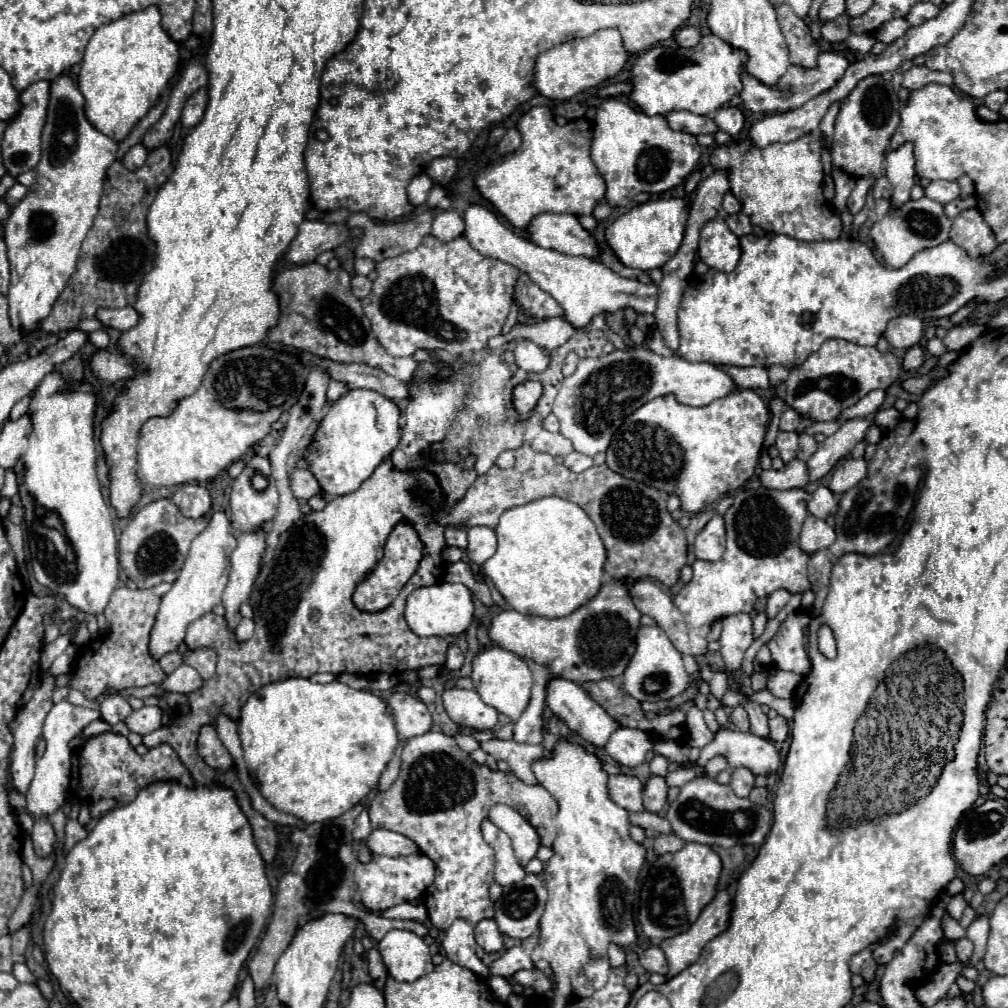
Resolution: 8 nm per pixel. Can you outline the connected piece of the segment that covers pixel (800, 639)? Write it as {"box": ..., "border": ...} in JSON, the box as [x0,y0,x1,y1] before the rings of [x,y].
{"box":[768,612,812,676],"border":[[[792,612],[788,618],[780,624],[774,638],[768,642],[768,648],[772,652],[772,664],[780,670],[794,672],[798,676],[806,676],[812,668],[806,646],[804,646],[804,632],[810,624],[808,612]]]}

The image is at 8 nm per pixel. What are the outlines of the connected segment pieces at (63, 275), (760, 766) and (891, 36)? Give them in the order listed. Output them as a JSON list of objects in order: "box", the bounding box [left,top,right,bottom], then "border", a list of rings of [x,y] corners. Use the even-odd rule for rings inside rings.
[{"box":[4,76,118,330],"border":[[[58,76],[50,84],[50,114],[42,132],[42,160],[34,168],[36,182],[20,200],[6,220],[4,240],[12,266],[8,290],[10,320],[14,328],[34,330],[44,320],[64,286],[68,284],[80,244],[98,212],[108,166],[116,160],[118,142],[98,132],[84,114],[84,96],[70,76]],[[24,256],[28,266],[20,274],[16,262]]]},{"box":[696,728,780,776],"border":[[[728,728],[716,732],[714,740],[702,748],[696,764],[704,766],[714,756],[724,756],[728,760],[728,768],[744,766],[752,770],[756,776],[768,776],[780,768],[780,754],[768,738]]]},{"box":[874,18,910,44],"border":[[[894,18],[894,20],[884,22],[884,24],[874,32],[874,36],[876,36],[876,40],[880,40],[880,42],[884,42],[884,44],[892,44],[894,40],[902,38],[908,28],[910,28],[910,24],[908,24],[906,18]]]}]

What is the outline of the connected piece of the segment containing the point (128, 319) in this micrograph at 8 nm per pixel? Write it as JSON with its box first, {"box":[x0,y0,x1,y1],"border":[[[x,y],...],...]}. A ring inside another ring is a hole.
{"box":[96,306,140,330],"border":[[[126,306],[122,310],[110,310],[110,308],[100,308],[100,312],[96,312],[96,318],[108,326],[108,328],[116,328],[116,330],[130,330],[140,322],[140,314],[136,312],[134,306]]]}

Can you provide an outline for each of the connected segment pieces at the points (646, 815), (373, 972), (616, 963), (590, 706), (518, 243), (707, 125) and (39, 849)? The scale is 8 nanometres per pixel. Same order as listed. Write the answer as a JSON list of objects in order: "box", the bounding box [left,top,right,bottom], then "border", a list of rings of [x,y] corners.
[{"box":[630,812,674,838],"border":[[[630,812],[630,822],[636,826],[642,826],[646,830],[646,836],[656,838],[662,834],[674,834],[668,820],[652,812]]]},{"box":[366,948,386,990],"border":[[[370,948],[366,956],[368,956],[368,966],[370,966],[370,976],[374,980],[374,986],[378,990],[382,990],[384,988],[384,982],[386,982],[386,966],[380,960],[378,948]]]},{"box":[608,944,626,968],"border":[[[610,944],[610,948],[608,948],[608,960],[610,960],[610,966],[612,968],[620,968],[620,966],[626,964],[624,952],[616,944]]]},{"box":[546,676,620,746],"border":[[[558,676],[552,678],[552,680],[548,682],[548,686],[546,686],[546,704],[550,706],[550,710],[552,710],[556,716],[560,716],[560,718],[568,724],[570,730],[578,732],[584,740],[592,742],[594,746],[604,746],[604,744],[608,742],[610,734],[620,726],[614,718],[608,716],[608,712],[606,712],[598,702],[594,702],[594,700],[584,692],[582,686],[570,684],[570,680],[564,680],[564,678],[558,678]]]},{"box":[464,204,658,328],"border":[[[470,204],[466,208],[464,222],[466,222],[464,236],[468,238],[472,248],[476,248],[484,256],[492,256],[496,260],[512,264],[520,272],[528,274],[544,292],[548,292],[564,308],[566,322],[570,322],[574,328],[586,326],[596,314],[616,312],[626,306],[634,308],[638,314],[654,314],[656,310],[656,296],[658,296],[656,284],[642,284],[638,280],[620,278],[610,268],[592,258],[566,256],[556,250],[540,248],[538,244],[514,234],[498,220],[498,216],[492,210],[480,204]]]},{"box":[666,110,718,136],"border":[[[686,110],[670,112],[666,116],[666,120],[668,120],[672,130],[682,130],[682,132],[688,132],[688,134],[694,134],[694,136],[698,136],[698,134],[716,134],[718,132],[718,126],[710,116],[692,114],[692,112],[686,112]]]},{"box":[32,818,54,858],"border":[[[36,818],[32,840],[34,840],[34,850],[40,858],[50,856],[54,850],[54,828],[42,818]]]}]

